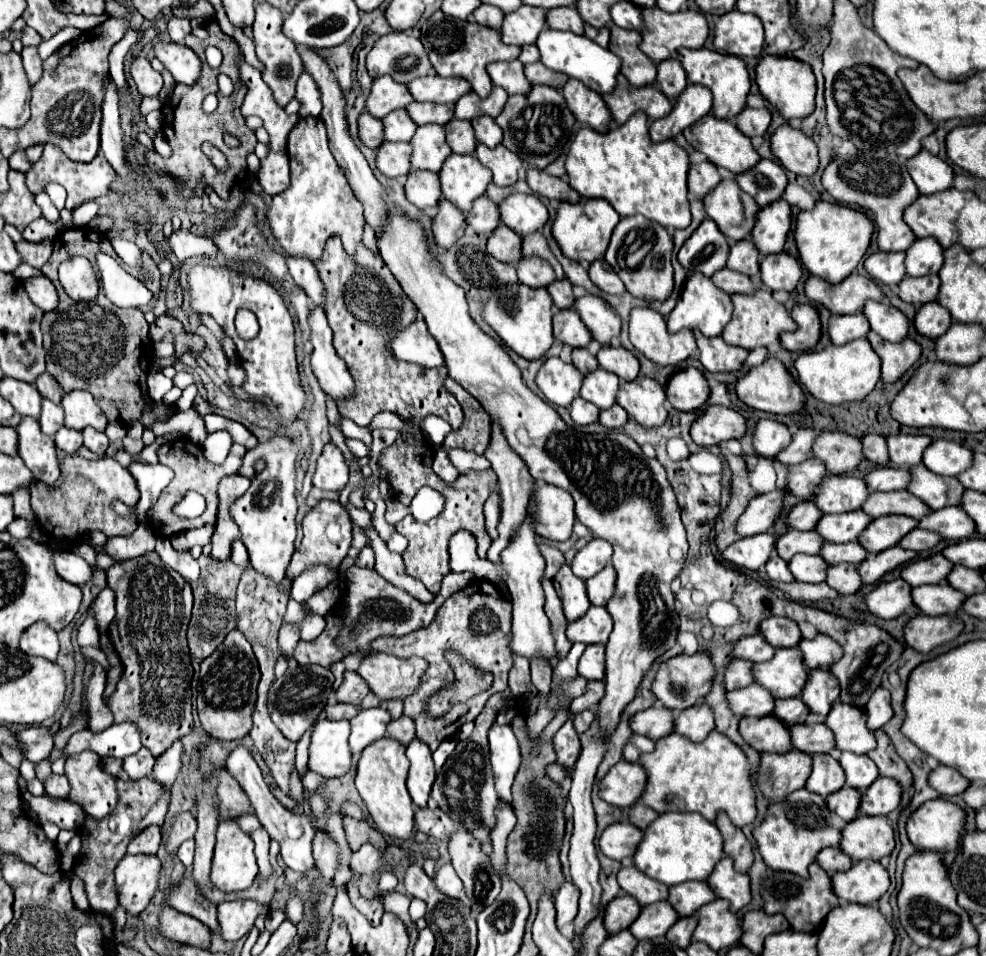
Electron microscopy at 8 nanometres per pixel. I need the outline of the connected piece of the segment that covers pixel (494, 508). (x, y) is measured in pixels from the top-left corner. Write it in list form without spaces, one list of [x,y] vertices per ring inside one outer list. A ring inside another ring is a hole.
[[[494,492],[488,500],[486,500],[486,506],[484,506],[484,514],[486,514],[486,532],[492,540],[498,538],[498,532],[496,532],[496,524],[498,524],[498,518],[500,518],[500,506],[498,506],[500,498],[498,498],[498,492]]]

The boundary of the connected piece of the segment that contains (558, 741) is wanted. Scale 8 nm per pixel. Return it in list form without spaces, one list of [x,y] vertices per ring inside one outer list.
[[[566,720],[566,724],[554,734],[552,744],[556,750],[556,764],[560,764],[564,770],[572,772],[576,756],[580,752],[580,740],[572,726],[572,720]]]

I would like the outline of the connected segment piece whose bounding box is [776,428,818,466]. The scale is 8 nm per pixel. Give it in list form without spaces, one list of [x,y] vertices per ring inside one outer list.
[[[798,428],[794,434],[792,434],[792,442],[786,450],[782,450],[776,460],[782,462],[784,466],[792,466],[792,464],[800,464],[804,460],[808,460],[812,456],[812,440],[818,436],[816,430],[810,430],[810,428]]]

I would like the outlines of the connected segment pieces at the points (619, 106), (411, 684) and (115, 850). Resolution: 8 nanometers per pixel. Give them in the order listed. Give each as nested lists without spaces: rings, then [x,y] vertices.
[[[618,74],[616,88],[602,98],[608,104],[608,110],[612,112],[616,124],[624,124],[624,120],[628,120],[628,116],[638,110],[646,112],[650,120],[658,120],[660,116],[668,114],[668,108],[672,108],[672,102],[656,86],[650,84],[634,88],[622,74]]]
[[[368,654],[358,666],[358,674],[368,682],[380,700],[404,700],[410,696],[424,674],[426,662],[420,658],[396,658],[390,654]]]
[[[118,778],[118,788],[120,788],[120,804],[116,806],[116,812],[112,812],[112,816],[104,820],[92,820],[90,816],[86,816],[84,828],[82,832],[78,832],[82,838],[82,850],[74,862],[74,872],[84,882],[92,910],[106,916],[110,916],[116,908],[114,868],[126,856],[126,846],[140,830],[152,824],[162,826],[170,804],[170,788],[164,788],[160,782],[150,778],[138,780],[134,784],[126,784]]]

